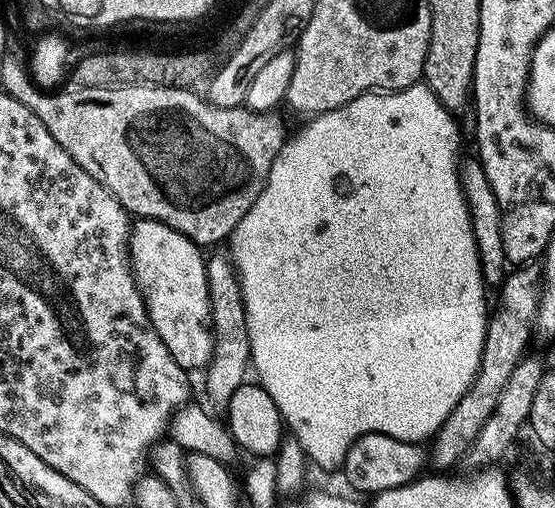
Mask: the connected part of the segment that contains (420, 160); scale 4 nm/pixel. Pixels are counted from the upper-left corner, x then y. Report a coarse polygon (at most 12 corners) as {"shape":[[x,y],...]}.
{"shape":[[452,112],[315,116],[230,236],[307,458],[431,440],[490,311]]}

